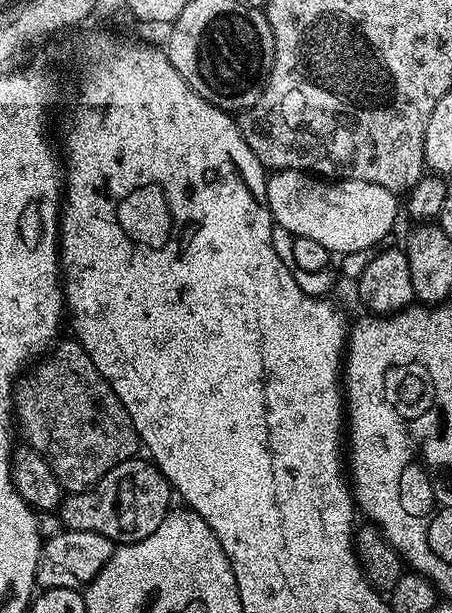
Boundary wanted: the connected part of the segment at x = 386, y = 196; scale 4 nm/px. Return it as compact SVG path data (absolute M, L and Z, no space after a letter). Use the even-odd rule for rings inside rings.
M277 170L267 175L266 200L272 213L272 221L277 226L288 229L295 236L310 236L318 240L334 256L362 252L379 247L384 237L396 226L396 213L401 213L402 206L396 203L397 195L378 184L362 180L325 180L303 170Z

